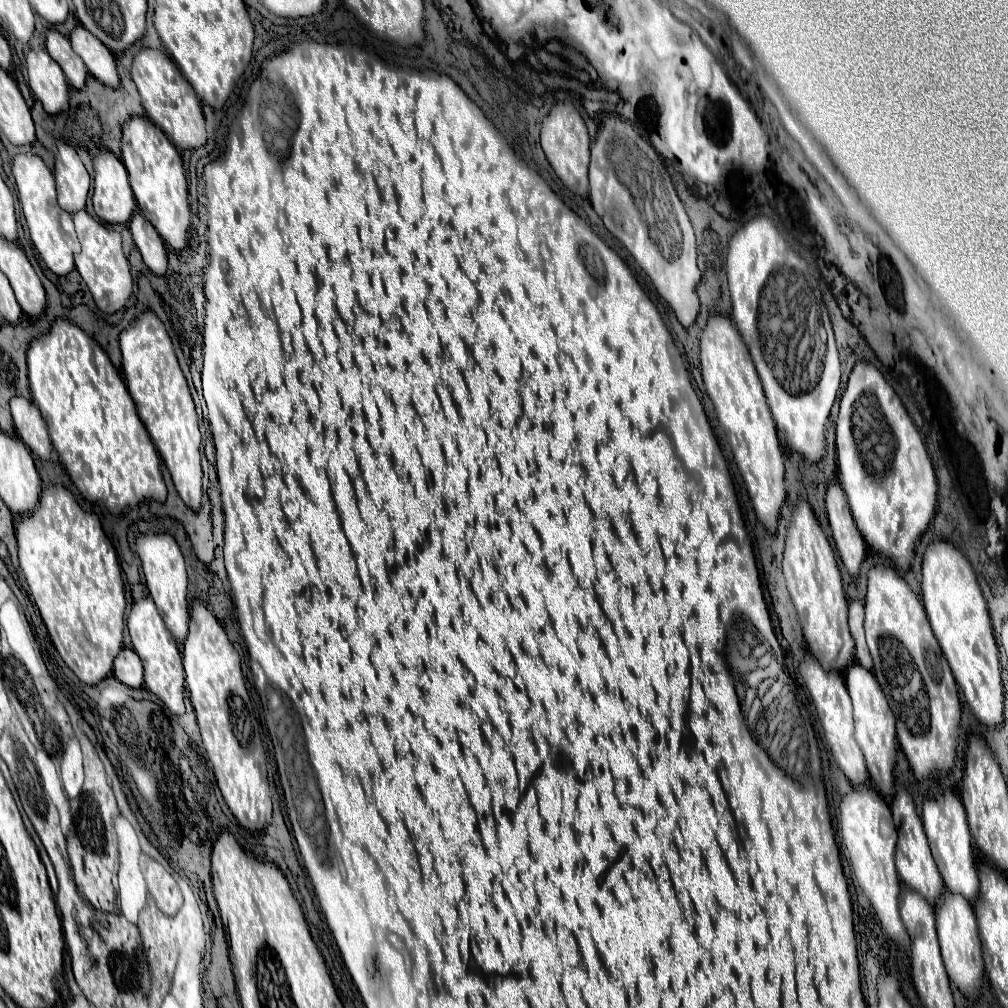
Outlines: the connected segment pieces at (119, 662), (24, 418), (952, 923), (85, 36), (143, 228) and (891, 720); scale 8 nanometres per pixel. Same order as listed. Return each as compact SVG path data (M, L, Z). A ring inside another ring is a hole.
M122 648L122 652L114 660L114 676L130 686L130 688L142 688L144 684L144 668L140 656L132 648Z
M14 396L14 400L10 400L10 408L18 438L32 450L32 454L50 458L52 442L46 430L46 422L42 420L42 414L38 412L36 404L28 398Z
M944 890L944 894L940 896L940 900L936 904L936 928L938 928L944 966L946 966L950 980L968 998L976 998L980 982L982 982L982 974L984 974L984 962L982 962L980 936L978 936L978 926L974 920L972 904L964 896L952 894L950 890Z
M78 24L70 32L70 42L74 52L84 60L86 68L94 78L98 78L102 84L112 88L120 84L114 54L92 32L88 32L82 24Z
M136 212L130 220L130 232L134 236L134 242L144 258L144 264L154 272L154 274L164 274L166 272L166 246L160 234L154 230L154 226L142 216L142 212Z
M854 662L846 672L846 686L854 704L854 724L856 724L856 740L864 752L866 766L870 780L882 792L884 798L890 798L894 792L894 752L896 752L896 718L894 712L888 706L888 700L878 684L874 680L874 674L868 668L862 668L862 664Z

